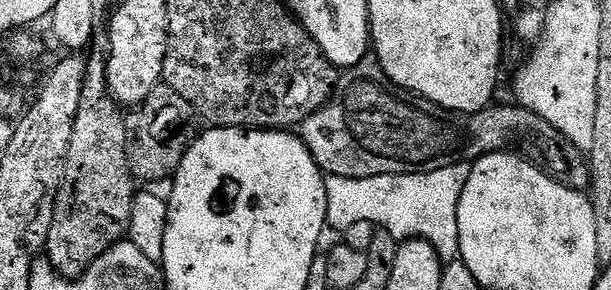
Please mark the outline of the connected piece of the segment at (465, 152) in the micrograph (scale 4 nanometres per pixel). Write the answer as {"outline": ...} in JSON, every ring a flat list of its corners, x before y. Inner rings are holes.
{"outline":[[366,57,359,65,348,68,340,76,336,91,328,103,309,119,302,121,299,134,307,145,311,157,315,157,325,175,366,179,380,175,427,173,435,169,447,169,447,165,456,163,472,164,485,155,516,148,513,146,518,143,522,147,520,150,547,177,563,184,564,187,571,188,572,191,585,193,590,190,589,160,586,152,579,151,575,145,571,145,571,141,567,141,567,137,563,137,563,133,559,133,555,125,547,125,547,121,543,121,543,117,539,117,535,112,527,111,520,105,497,106,490,105,473,115,461,115,456,123,453,120,456,118,450,117,431,101,406,97,399,93,398,88,394,87,393,82,383,73,381,64,376,58]]}

